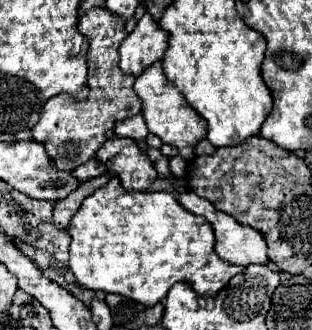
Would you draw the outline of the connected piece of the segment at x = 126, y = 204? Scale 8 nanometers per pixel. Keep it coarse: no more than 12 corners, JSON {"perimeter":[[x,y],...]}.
{"perimeter":[[117,176],[71,218],[83,288],[143,306],[235,274],[207,218]]}

